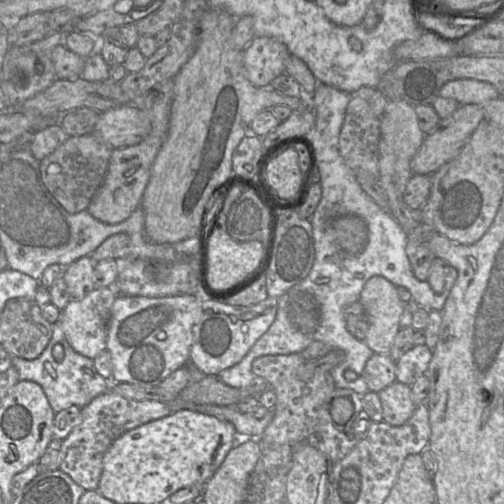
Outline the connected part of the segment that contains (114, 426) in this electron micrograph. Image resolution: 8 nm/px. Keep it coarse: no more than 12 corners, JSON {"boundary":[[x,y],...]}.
{"boundary":[[110,389],[82,408],[59,469],[98,490],[103,458],[125,432],[170,414]]}

